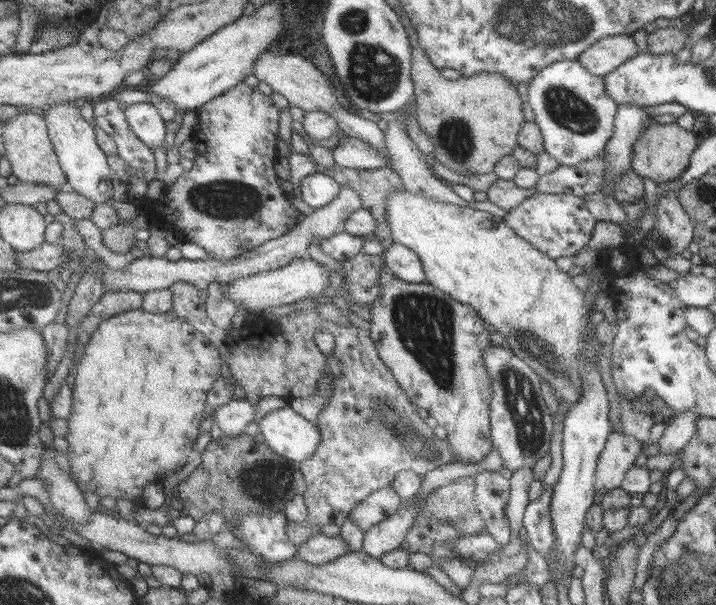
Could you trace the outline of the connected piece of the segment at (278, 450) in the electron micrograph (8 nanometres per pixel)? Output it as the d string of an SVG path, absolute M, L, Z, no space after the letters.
M289 406L267 412L256 423L263 443L275 454L296 463L307 458L320 441L316 424L307 422Z

